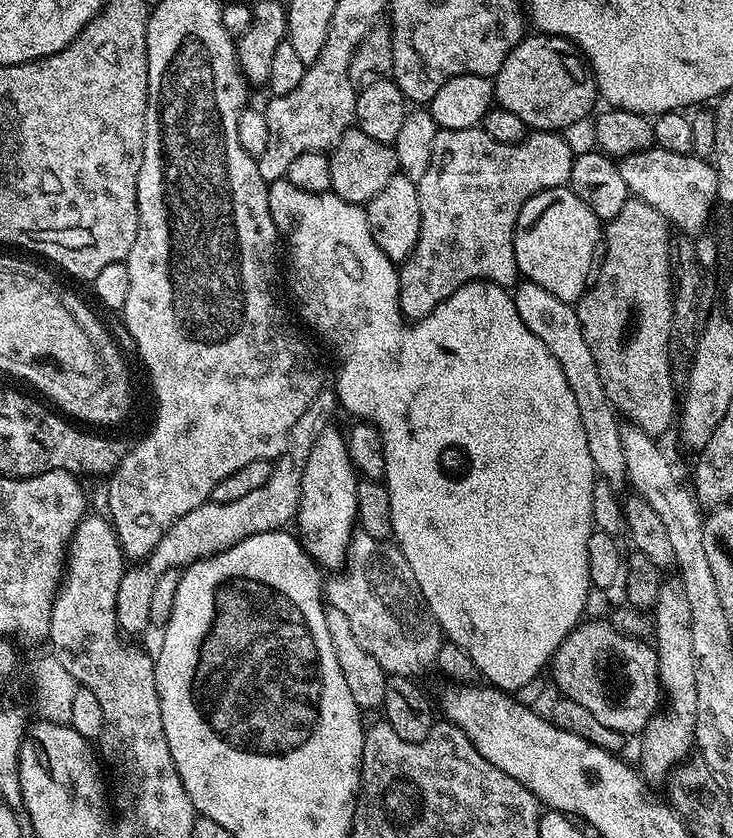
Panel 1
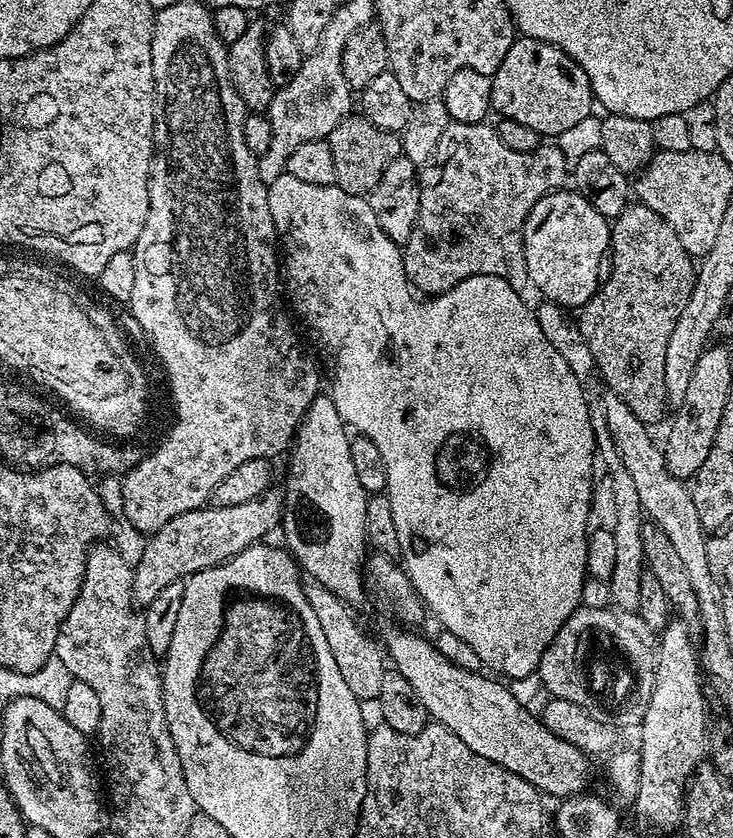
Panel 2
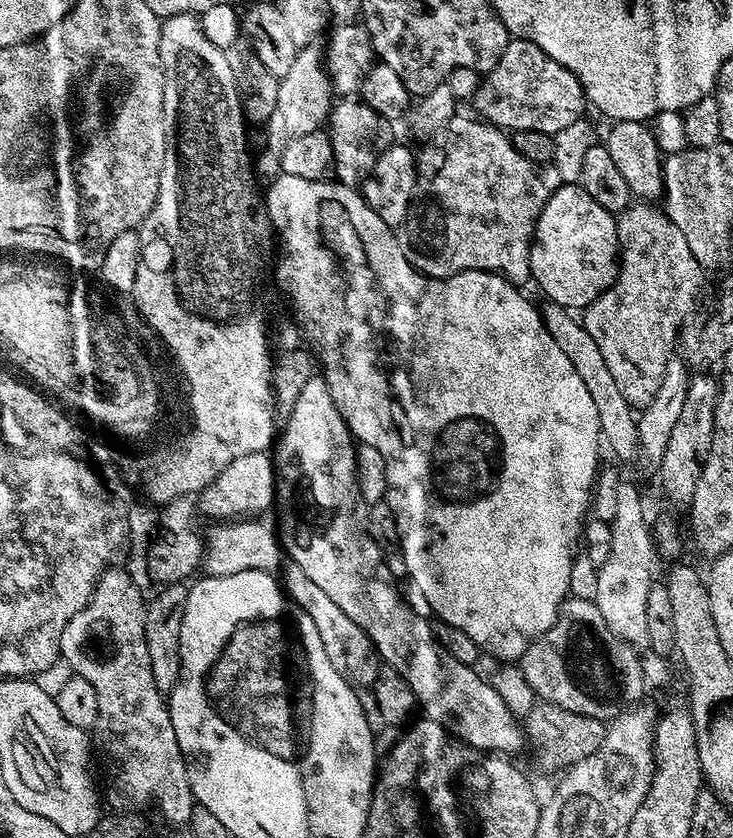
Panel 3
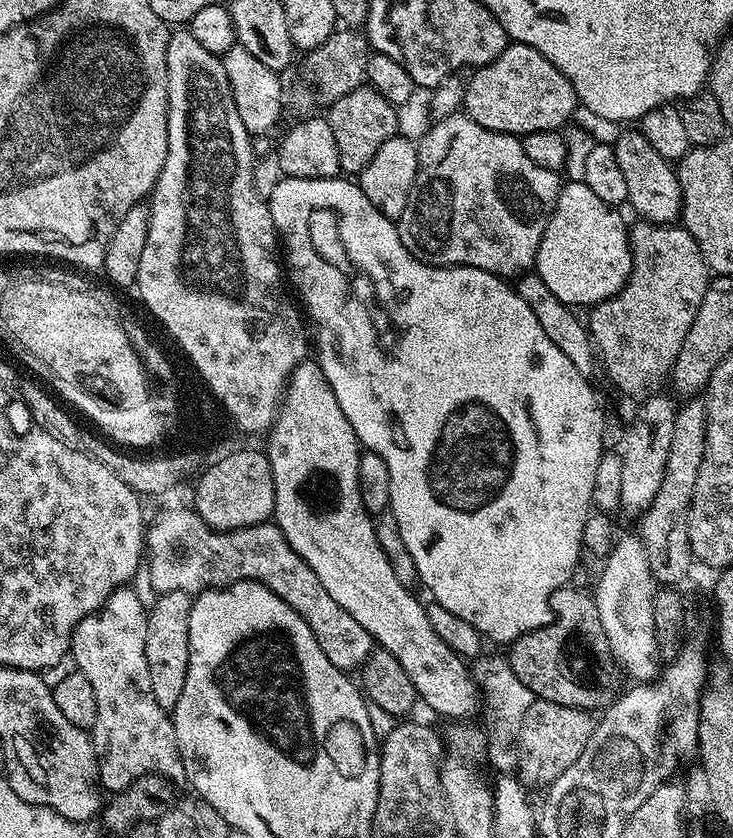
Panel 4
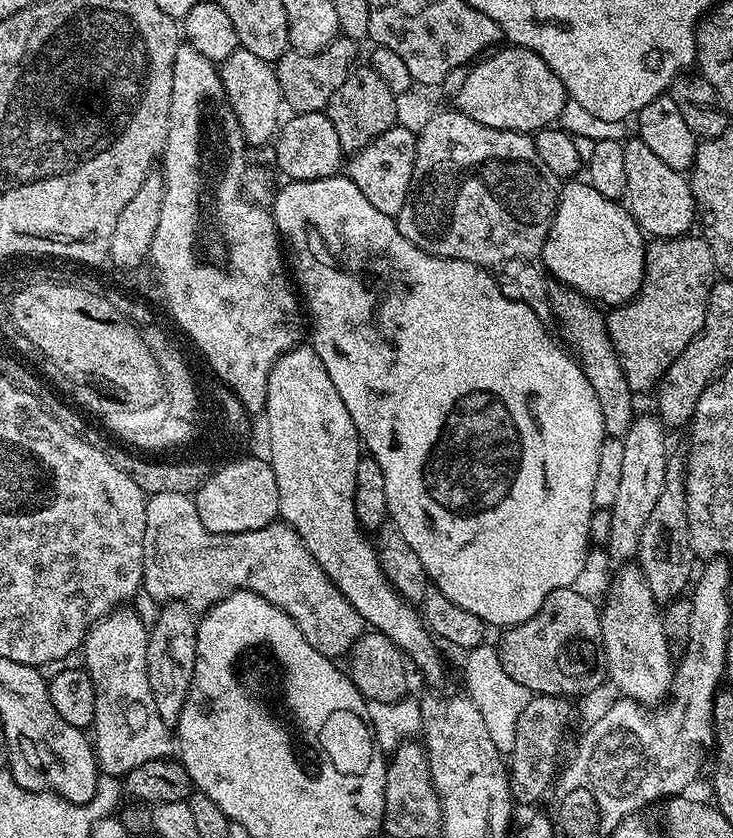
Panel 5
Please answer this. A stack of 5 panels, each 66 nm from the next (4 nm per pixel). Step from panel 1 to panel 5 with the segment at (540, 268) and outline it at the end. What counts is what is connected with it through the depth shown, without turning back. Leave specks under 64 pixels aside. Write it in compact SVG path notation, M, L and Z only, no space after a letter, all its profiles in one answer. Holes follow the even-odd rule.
M573 178L560 189L560 199L556 202L556 213L552 215L552 224L548 228L548 237L542 253L543 267L548 267L547 275L553 281L574 288L593 302L601 305L619 306L628 303L640 295L644 281L644 253L646 236L636 225L636 220L629 214L623 203L598 194L592 185Z

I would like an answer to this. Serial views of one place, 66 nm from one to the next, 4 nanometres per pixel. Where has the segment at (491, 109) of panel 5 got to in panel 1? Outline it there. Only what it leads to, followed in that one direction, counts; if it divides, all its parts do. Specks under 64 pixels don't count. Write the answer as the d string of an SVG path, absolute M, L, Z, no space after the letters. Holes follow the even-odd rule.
M528 34L519 44L515 44L502 62L499 72L494 77L495 103L499 107L510 110L510 114L518 114L522 122L529 129L537 132L559 133L560 128L572 128L579 120L593 115L592 107L598 104L598 89L596 78L592 75L583 55L571 40L564 40L561 36L547 34Z

